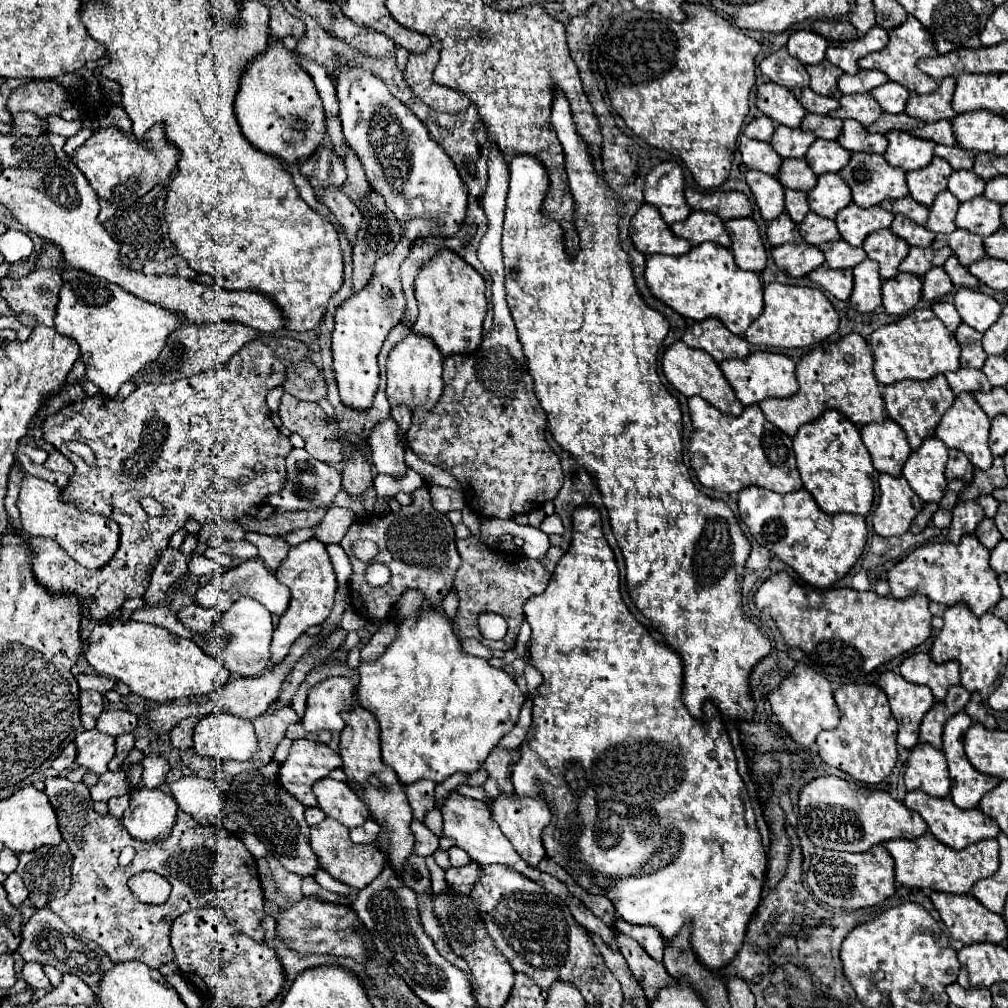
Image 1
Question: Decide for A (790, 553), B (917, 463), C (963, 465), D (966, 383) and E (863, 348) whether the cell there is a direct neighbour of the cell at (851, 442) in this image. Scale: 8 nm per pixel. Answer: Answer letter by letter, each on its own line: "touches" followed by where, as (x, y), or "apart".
A: touches (824, 511)
B: apart
C: apart
D: apart
E: touches (824, 412)

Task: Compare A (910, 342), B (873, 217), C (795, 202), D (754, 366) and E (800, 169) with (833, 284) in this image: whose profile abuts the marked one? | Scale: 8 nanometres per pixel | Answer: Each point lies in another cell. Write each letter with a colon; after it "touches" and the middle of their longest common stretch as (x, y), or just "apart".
A: apart
B: apart
C: apart
D: apart
E: apart

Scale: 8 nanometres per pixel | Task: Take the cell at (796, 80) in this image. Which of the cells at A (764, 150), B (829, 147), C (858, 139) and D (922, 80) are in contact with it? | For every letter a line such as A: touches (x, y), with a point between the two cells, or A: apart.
A: apart
B: apart
C: apart
D: apart

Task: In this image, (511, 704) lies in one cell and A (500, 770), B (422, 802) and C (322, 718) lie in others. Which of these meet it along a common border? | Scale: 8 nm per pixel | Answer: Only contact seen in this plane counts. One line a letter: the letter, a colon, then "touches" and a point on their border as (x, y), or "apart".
A: touches (490, 753)
B: touches (420, 779)
C: touches (355, 689)

